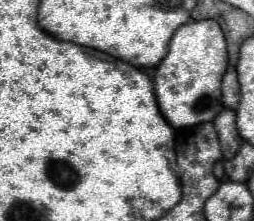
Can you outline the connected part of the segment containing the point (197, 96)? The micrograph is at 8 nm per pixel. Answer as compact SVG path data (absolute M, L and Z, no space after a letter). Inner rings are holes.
M202 19L182 25L174 33L168 55L154 75L154 93L162 117L176 129L212 121L224 107L220 101L220 81L226 69L226 41L218 23L214 19Z

